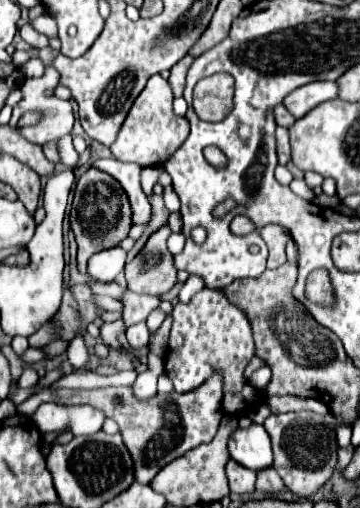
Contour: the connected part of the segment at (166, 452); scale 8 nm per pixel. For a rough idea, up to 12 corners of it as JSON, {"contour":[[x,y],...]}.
{"contour":[[224,377],[196,391],[42,389],[18,405],[92,405],[120,427],[136,483],[214,439]]}

